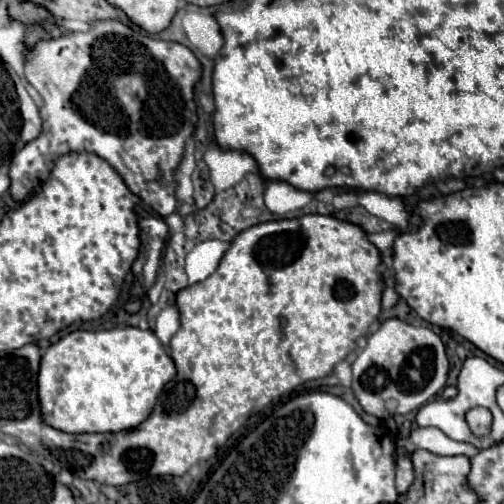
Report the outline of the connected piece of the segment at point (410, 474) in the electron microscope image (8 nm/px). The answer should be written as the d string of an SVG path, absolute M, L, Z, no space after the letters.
M398 459L398 475L396 475L396 487L404 495L408 487L414 483L414 465L410 459Z

